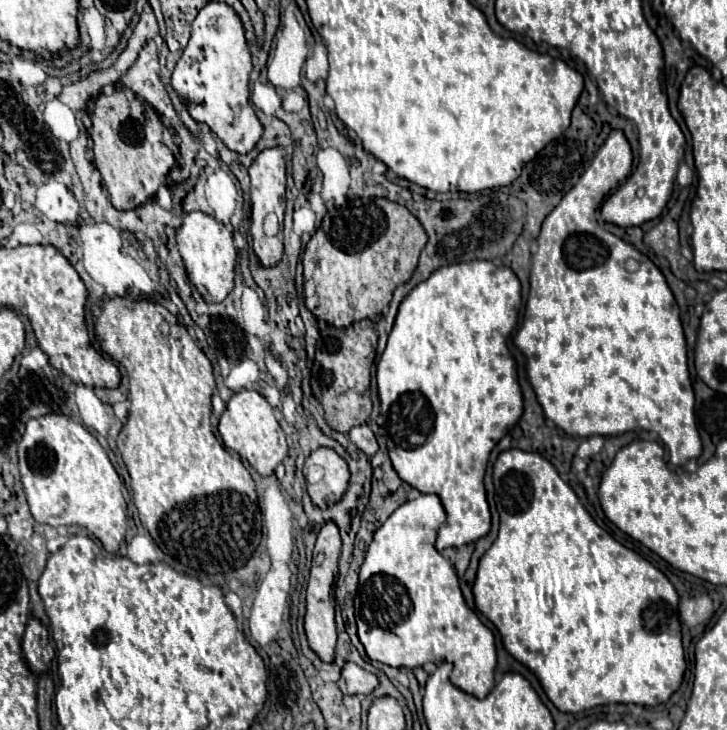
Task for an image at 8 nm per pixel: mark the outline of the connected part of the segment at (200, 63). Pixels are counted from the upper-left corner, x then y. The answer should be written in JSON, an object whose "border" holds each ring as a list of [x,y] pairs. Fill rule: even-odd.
{"border":[[[208,3],[192,23],[192,37],[174,67],[172,87],[188,105],[190,115],[206,123],[230,151],[240,155],[250,153],[264,133],[250,103],[250,71],[252,57],[240,17],[224,3]]]}

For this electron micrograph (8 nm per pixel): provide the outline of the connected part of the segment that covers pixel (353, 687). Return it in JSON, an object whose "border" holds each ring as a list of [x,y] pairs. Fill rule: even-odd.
{"border":[[[346,663],[346,667],[340,673],[338,687],[344,695],[370,695],[378,687],[378,679],[362,667]]]}

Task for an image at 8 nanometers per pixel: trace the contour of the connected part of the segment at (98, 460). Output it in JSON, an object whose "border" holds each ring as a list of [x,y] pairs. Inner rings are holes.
{"border":[[[48,413],[28,421],[18,443],[20,475],[32,517],[48,525],[82,525],[94,533],[108,553],[116,553],[126,533],[123,480],[98,439],[78,421]]]}

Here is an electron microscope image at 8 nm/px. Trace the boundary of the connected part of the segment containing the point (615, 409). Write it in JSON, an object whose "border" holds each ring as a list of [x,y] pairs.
{"border":[[[612,131],[608,135],[608,139],[604,141],[604,145],[594,155],[590,167],[578,179],[578,183],[562,197],[562,201],[544,219],[542,231],[538,235],[538,251],[532,255],[530,297],[528,297],[528,303],[526,303],[524,323],[522,323],[520,331],[514,337],[514,345],[526,359],[526,377],[528,377],[528,381],[530,381],[530,385],[532,385],[532,389],[536,393],[538,403],[542,405],[544,415],[548,419],[552,419],[568,435],[590,437],[590,435],[620,435],[620,433],[636,431],[636,429],[654,431],[664,441],[664,445],[670,449],[670,463],[674,467],[678,467],[678,465],[684,465],[690,459],[696,459],[702,453],[702,441],[700,441],[700,435],[696,431],[696,421],[694,421],[694,391],[692,391],[692,385],[690,385],[690,377],[686,373],[688,371],[688,365],[686,365],[686,341],[684,341],[684,331],[682,331],[682,323],[680,323],[680,317],[678,317],[678,307],[674,309],[674,295],[672,295],[670,287],[666,285],[666,279],[660,273],[660,269],[648,257],[640,255],[630,243],[614,237],[612,233],[604,233],[602,225],[598,223],[598,209],[600,209],[602,201],[606,199],[606,195],[614,187],[618,187],[628,177],[630,169],[632,169],[630,145],[628,145],[622,131]]]}

